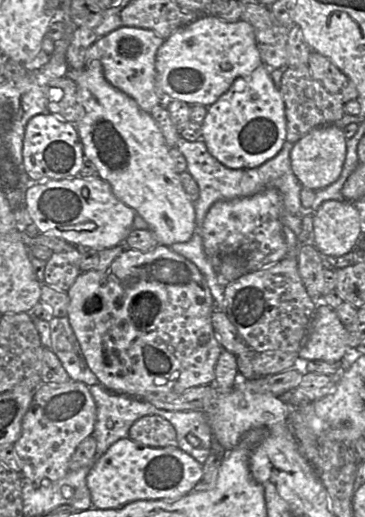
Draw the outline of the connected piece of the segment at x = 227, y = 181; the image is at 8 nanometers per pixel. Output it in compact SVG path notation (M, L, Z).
M179 137L176 148L183 154L187 163L187 172L199 187L199 197L194 202L196 230L201 228L210 207L217 201L228 201L253 196L266 189L276 189L281 196L281 222L298 236L302 230L302 216L307 211L300 202L302 186L291 169L291 142L285 141L282 149L273 158L252 169L231 169L221 164L208 151L204 141L190 142Z

